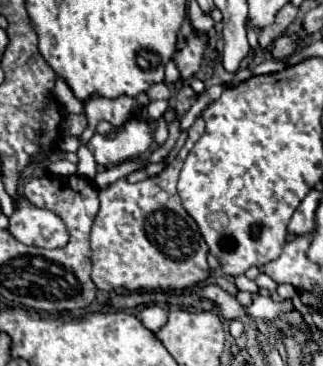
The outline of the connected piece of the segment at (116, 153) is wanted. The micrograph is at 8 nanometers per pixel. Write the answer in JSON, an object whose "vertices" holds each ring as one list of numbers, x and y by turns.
{"vertices":[[129,119,119,131,115,139,105,139,105,135,97,135,89,141,89,151,95,155,95,161,103,167,113,167,121,161,137,159,145,155,151,147,149,143,149,125,137,119]]}

